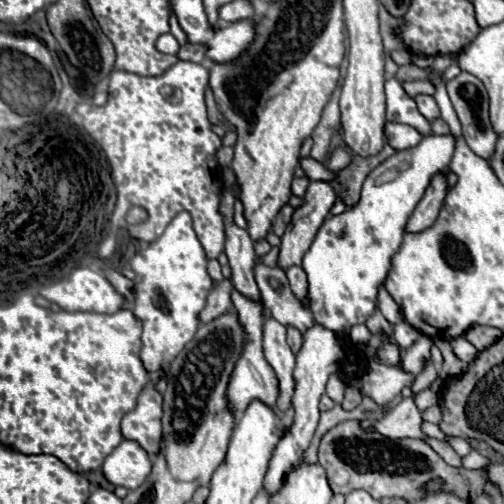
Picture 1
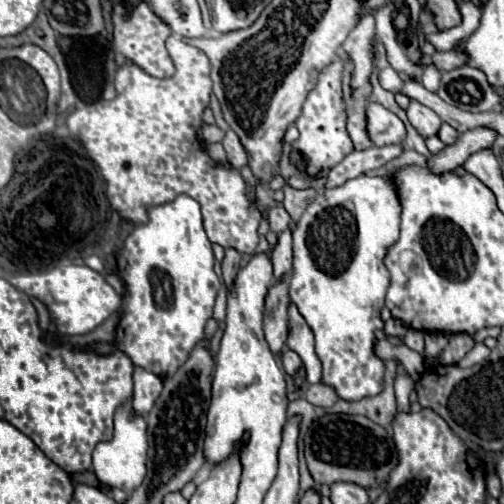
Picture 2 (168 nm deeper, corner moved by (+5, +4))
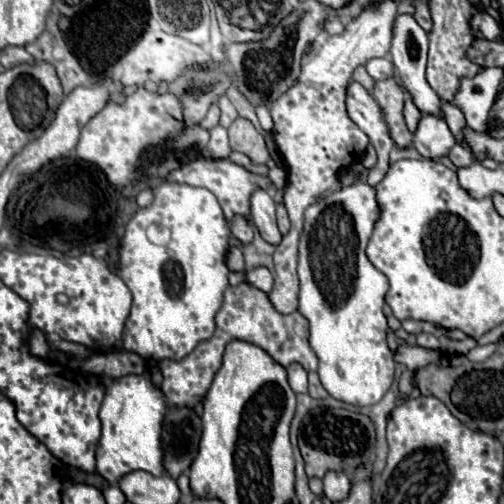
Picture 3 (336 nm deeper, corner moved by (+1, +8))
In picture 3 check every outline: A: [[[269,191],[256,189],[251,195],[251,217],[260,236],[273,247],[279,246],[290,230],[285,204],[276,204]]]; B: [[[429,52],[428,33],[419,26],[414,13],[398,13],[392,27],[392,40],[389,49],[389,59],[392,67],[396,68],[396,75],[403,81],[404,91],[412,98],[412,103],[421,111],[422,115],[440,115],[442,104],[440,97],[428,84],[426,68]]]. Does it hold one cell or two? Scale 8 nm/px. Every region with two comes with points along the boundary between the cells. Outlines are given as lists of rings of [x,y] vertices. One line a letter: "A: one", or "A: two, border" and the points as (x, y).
A: two, border (276, 204), (275, 220), (278, 230), (282, 235)
B: one

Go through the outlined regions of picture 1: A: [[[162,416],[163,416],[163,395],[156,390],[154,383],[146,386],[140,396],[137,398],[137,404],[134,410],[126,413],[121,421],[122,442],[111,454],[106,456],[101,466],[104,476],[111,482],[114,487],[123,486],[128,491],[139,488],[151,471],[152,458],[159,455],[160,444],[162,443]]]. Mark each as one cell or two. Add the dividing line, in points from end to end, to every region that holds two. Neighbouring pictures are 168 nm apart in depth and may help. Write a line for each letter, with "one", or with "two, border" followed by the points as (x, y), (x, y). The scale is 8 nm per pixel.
A: two, border (123, 439), (135, 441), (151, 458)

